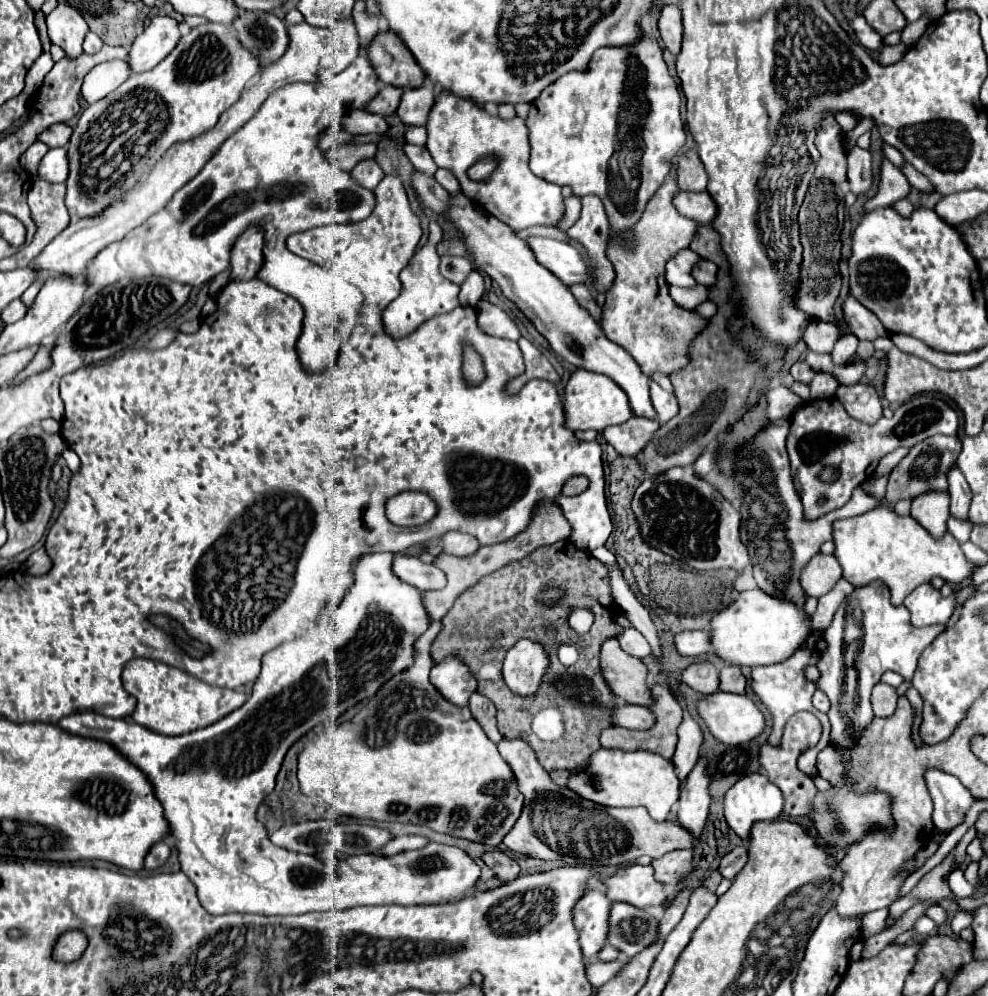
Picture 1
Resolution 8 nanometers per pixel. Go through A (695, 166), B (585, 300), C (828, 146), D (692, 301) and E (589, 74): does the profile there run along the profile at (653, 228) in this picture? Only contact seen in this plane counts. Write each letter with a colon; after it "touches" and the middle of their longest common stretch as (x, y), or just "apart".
A: touches (676, 184)
B: touches (602, 315)
C: apart
D: touches (677, 302)
E: touches (647, 203)

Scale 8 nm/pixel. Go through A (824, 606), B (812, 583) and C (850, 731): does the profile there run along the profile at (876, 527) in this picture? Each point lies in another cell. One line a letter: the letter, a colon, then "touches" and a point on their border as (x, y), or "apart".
A: touches (848, 581)
B: touches (839, 564)
C: touches (886, 586)

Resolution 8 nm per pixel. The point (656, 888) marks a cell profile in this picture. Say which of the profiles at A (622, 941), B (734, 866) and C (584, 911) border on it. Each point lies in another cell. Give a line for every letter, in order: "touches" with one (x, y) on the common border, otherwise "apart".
A: touches (629, 903)
B: apart
C: touches (606, 889)

